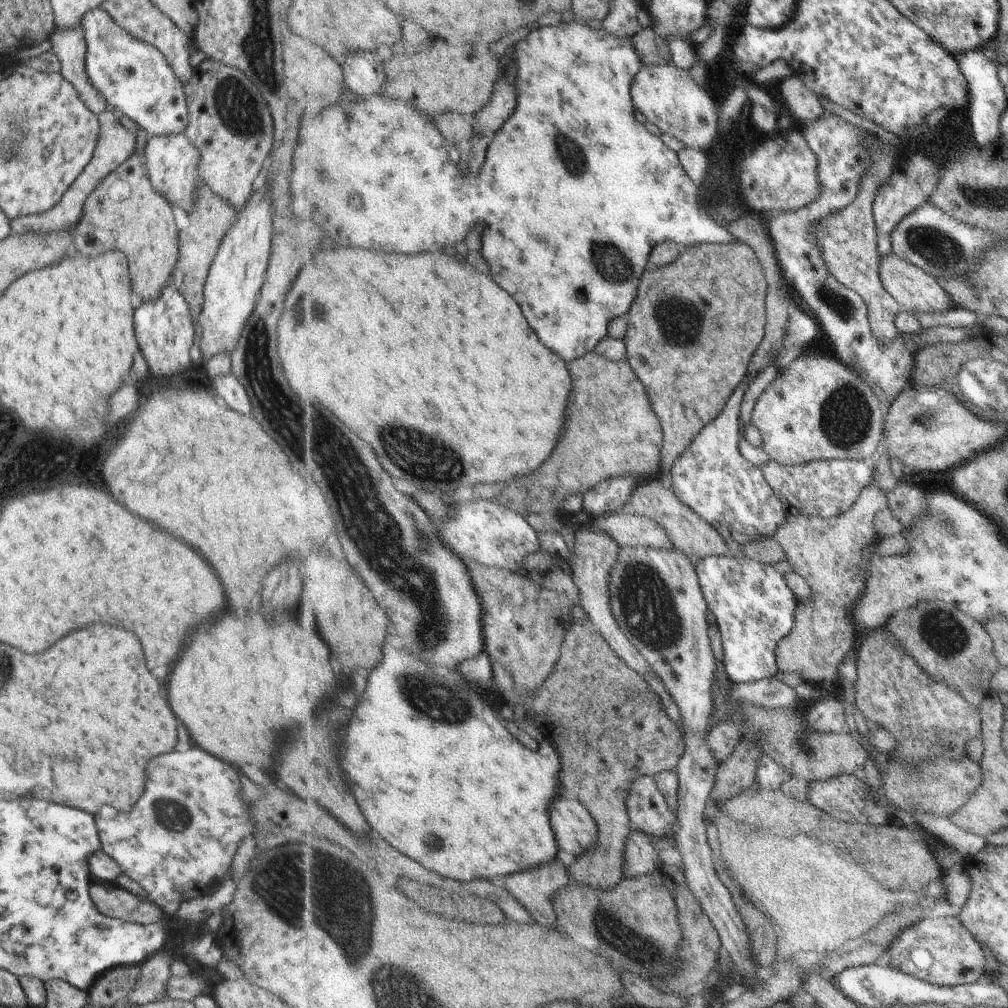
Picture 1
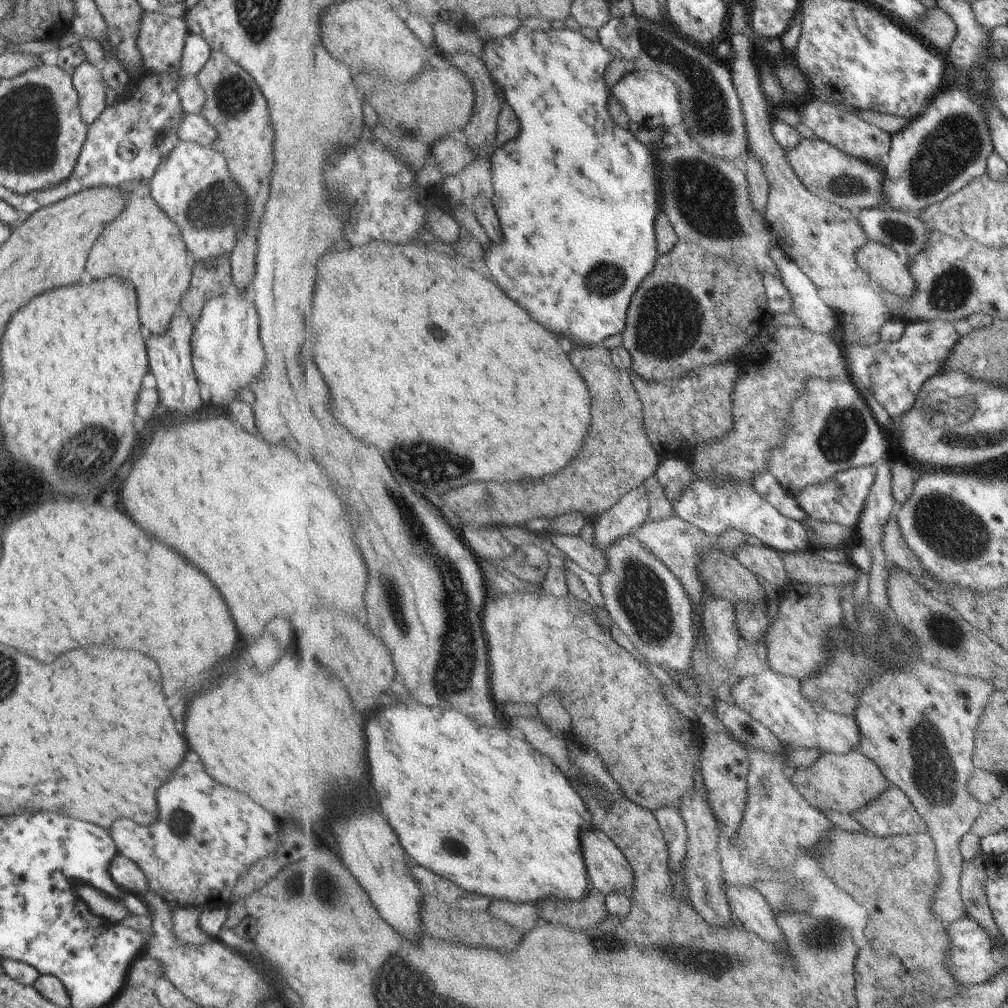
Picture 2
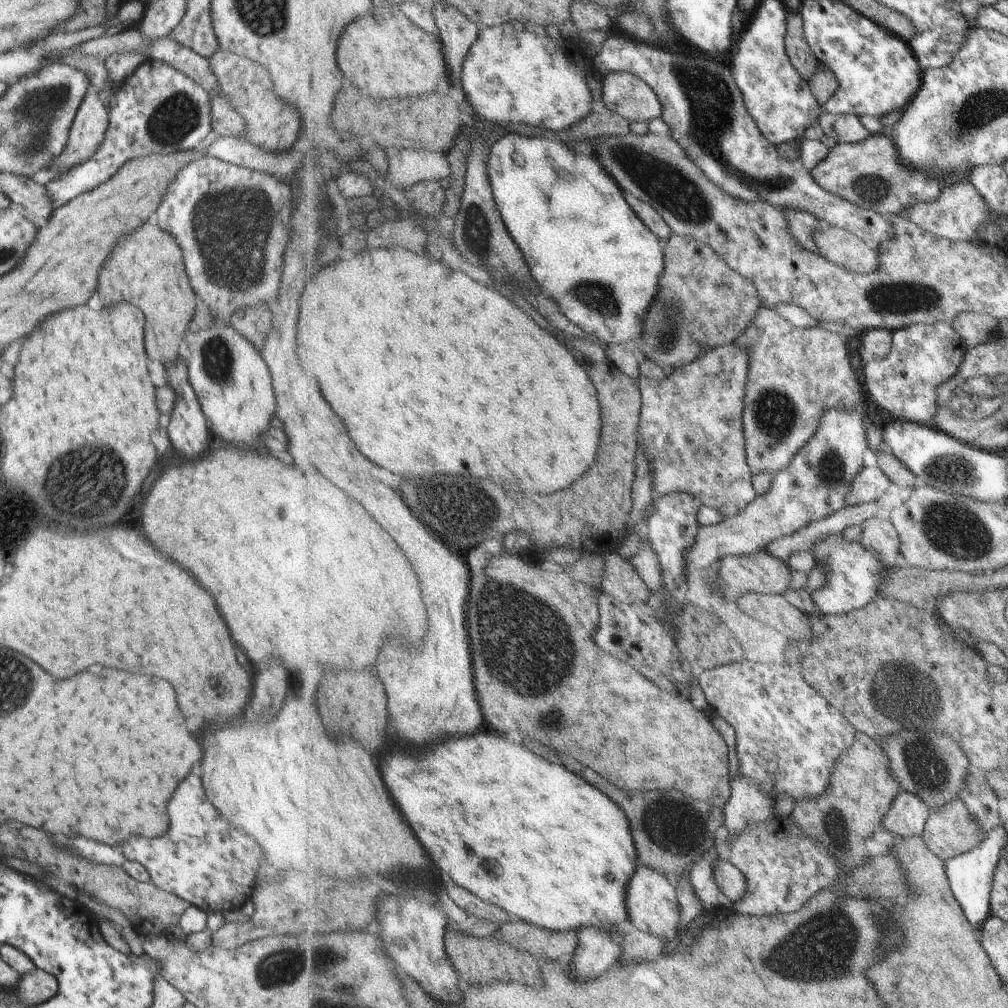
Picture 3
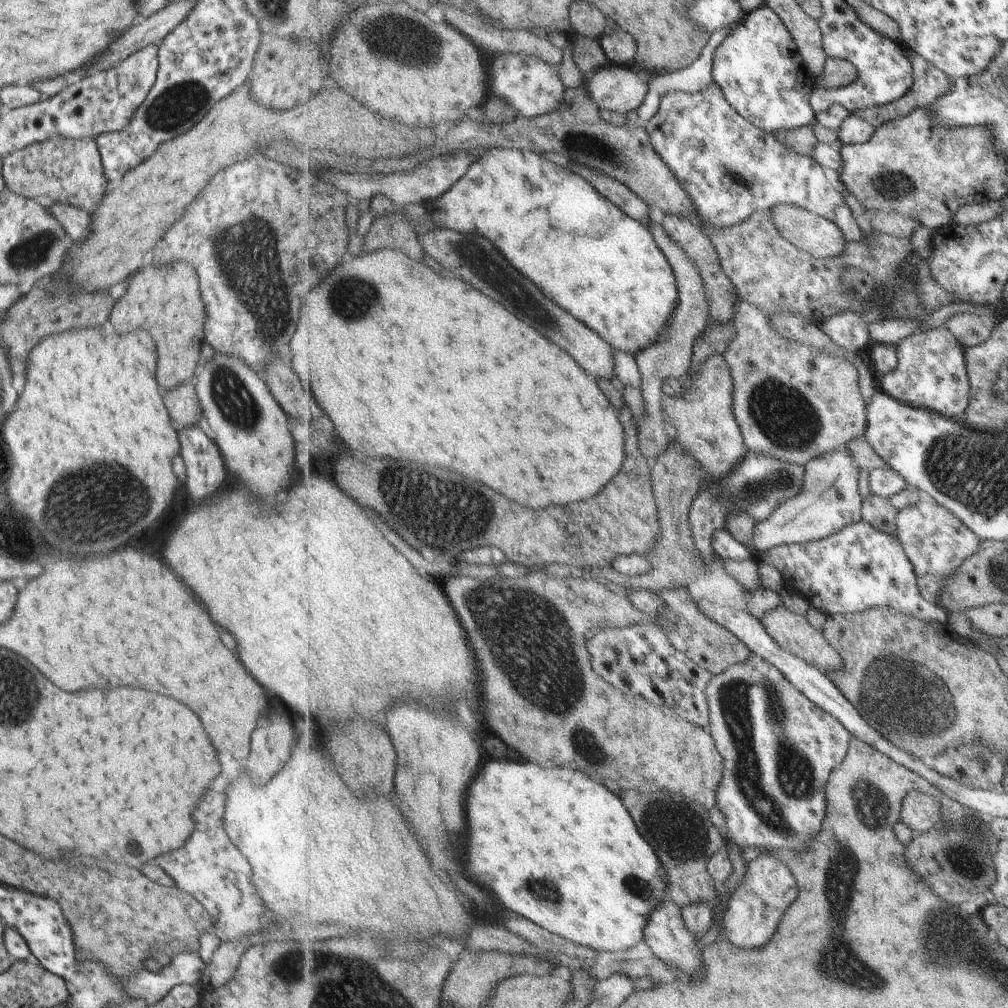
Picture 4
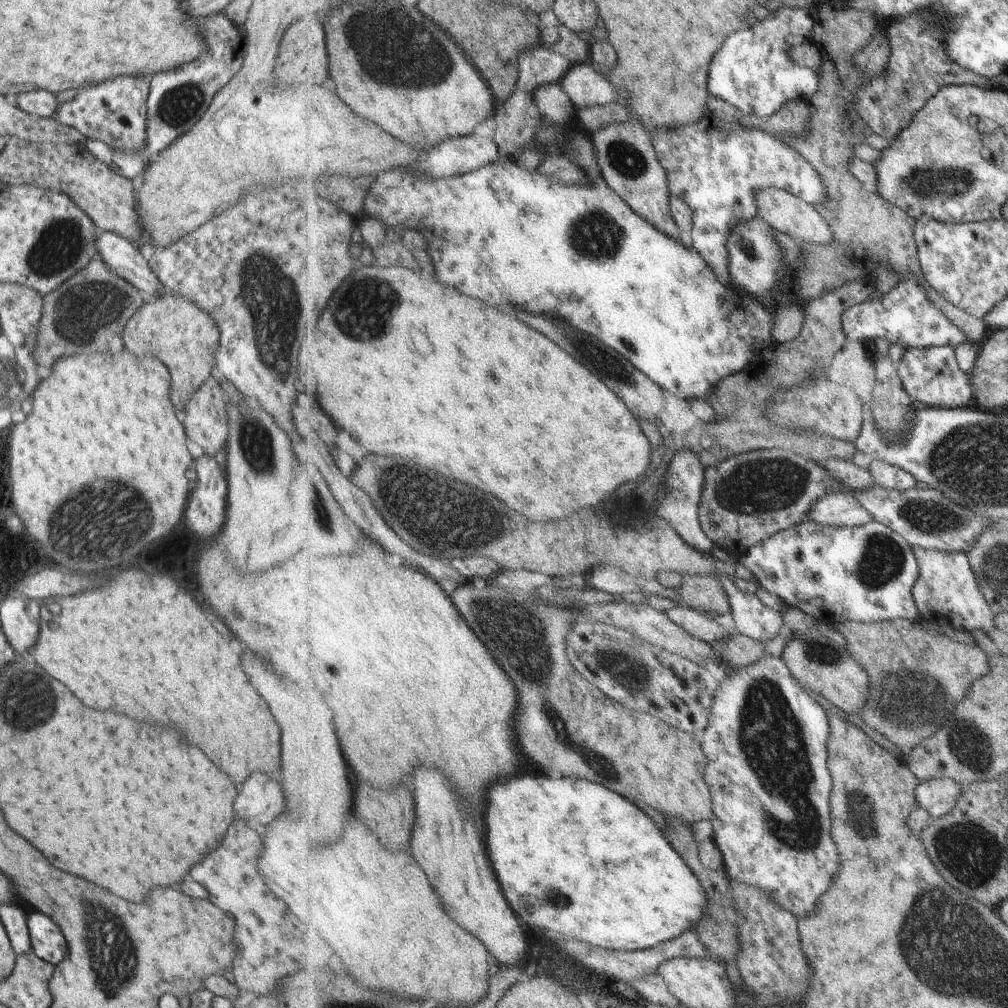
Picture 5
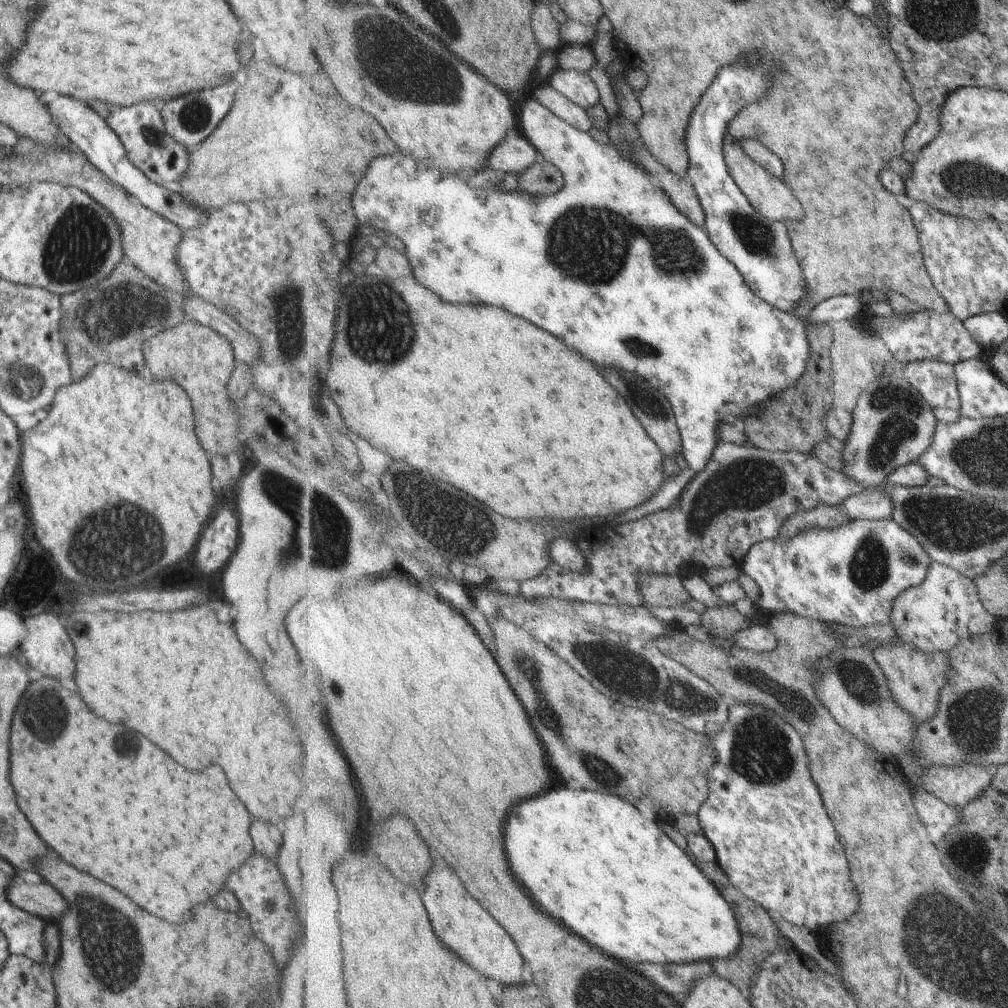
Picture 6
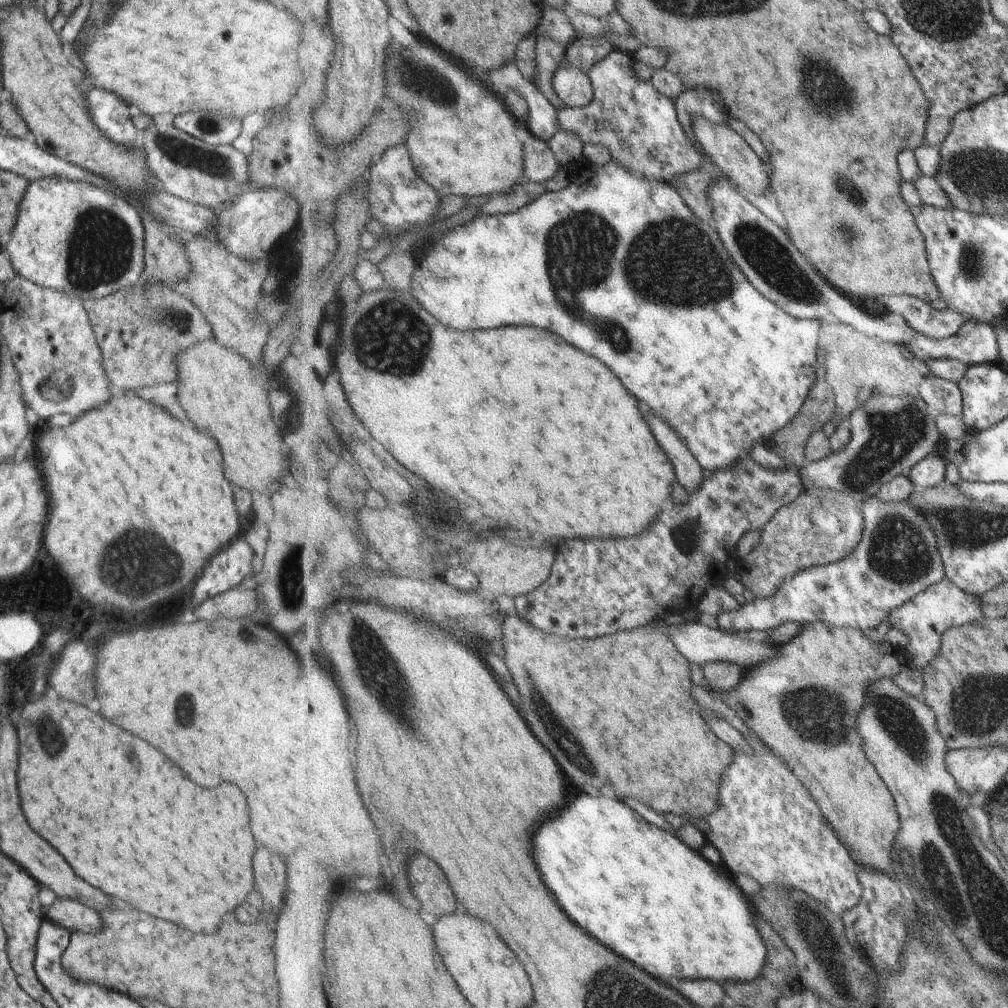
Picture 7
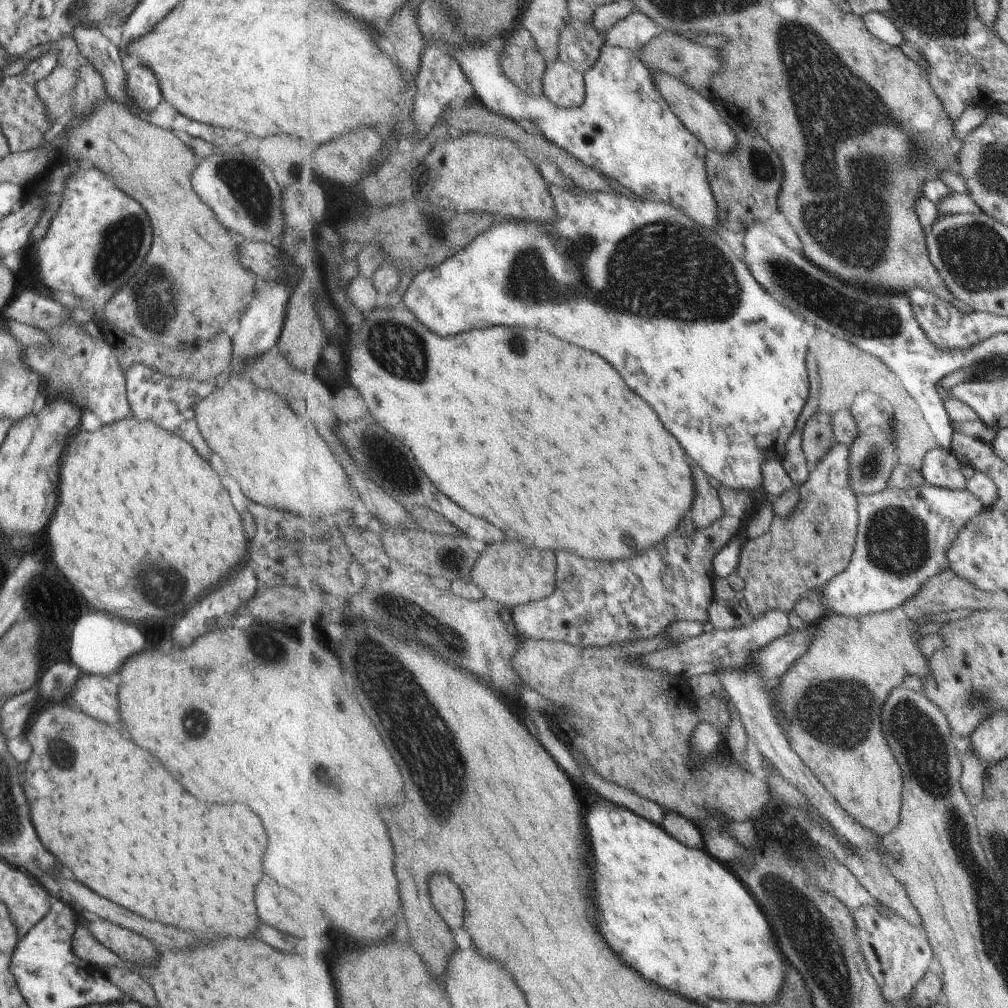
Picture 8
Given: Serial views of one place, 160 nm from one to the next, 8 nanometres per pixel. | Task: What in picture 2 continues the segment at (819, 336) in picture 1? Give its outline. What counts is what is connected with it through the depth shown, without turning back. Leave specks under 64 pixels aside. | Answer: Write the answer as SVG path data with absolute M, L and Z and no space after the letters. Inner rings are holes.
M771 249L770 255L784 276L783 286L793 299L793 312L804 327L833 335L840 326L840 316L819 298L817 285L801 270L794 260L781 249Z

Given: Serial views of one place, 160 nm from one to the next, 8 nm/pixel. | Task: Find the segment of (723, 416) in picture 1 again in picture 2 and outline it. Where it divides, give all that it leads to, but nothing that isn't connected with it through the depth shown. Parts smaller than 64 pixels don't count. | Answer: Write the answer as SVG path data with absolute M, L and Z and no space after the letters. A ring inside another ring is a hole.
M696 477L696 480L682 491L675 508L678 516L706 530L712 539L727 528L735 528L748 536L755 536L763 545L780 553L814 550L812 542L808 540L808 528L804 527L801 521L784 515L758 492L755 484L749 485L746 481L739 481L734 486L721 483L713 486Z

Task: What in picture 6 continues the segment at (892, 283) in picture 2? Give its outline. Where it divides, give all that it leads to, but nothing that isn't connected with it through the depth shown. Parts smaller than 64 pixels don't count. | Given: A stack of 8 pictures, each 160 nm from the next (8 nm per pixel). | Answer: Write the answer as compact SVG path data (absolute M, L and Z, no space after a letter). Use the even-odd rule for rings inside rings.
M727 134L724 144L724 157L726 158L726 164L730 170L731 177L742 192L746 194L747 198L751 202L751 205L766 217L768 220L785 222L785 220L803 220L803 204L799 201L799 198L791 191L791 188L787 186L783 180L773 176L767 168L759 166L753 158L749 158L741 146L741 142L735 136Z

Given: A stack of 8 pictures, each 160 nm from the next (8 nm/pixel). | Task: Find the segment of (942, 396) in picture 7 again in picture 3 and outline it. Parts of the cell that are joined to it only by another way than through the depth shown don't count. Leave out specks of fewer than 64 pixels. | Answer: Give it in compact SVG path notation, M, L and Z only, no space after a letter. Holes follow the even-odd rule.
M914 323L894 331L889 356L865 361L864 384L871 400L895 420L932 425L939 410L937 390L959 372L965 355L964 343L951 324Z

